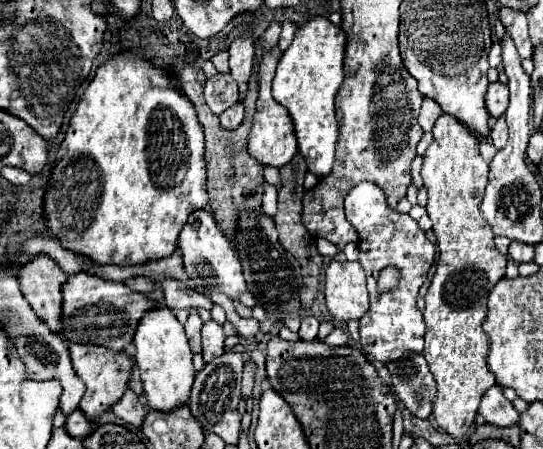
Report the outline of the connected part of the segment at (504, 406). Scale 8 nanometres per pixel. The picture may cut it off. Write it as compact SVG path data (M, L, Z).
M497 384L483 394L481 404L479 404L479 414L483 416L483 420L487 424L493 424L493 426L499 426L499 428L513 426L519 420L519 412L503 396L503 388L497 386Z

